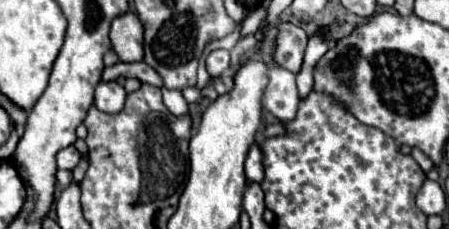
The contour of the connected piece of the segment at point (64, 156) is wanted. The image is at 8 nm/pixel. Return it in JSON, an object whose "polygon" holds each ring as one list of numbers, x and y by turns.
{"polygon":[[69,145,57,153,57,167,71,171,79,163,79,159,81,159,81,155,77,153,77,149,73,145]]}

